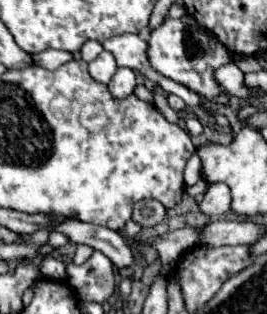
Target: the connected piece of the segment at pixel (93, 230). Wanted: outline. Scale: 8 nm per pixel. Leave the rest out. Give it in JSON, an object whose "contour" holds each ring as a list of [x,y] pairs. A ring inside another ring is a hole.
{"contour":[[[67,220],[63,224],[57,224],[55,230],[67,234],[69,240],[75,244],[87,244],[87,246],[103,252],[117,268],[137,264],[135,252],[131,252],[127,248],[125,240],[115,230],[109,230],[105,226],[87,224],[81,220]]]}

